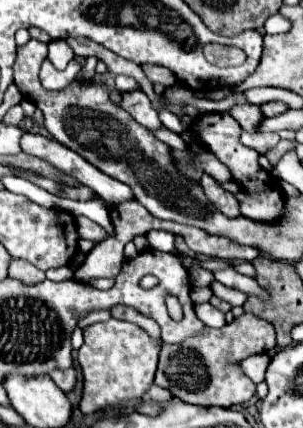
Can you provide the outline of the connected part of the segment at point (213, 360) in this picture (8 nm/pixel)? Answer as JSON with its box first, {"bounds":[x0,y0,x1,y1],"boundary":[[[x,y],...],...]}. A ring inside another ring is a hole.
{"bounds":[156,315,276,407],"boundary":[[[240,315],[220,329],[206,327],[206,333],[186,339],[180,345],[160,345],[160,361],[156,385],[168,389],[176,399],[192,405],[232,407],[246,403],[255,393],[256,385],[234,363],[276,347],[272,323],[254,315]]]}

